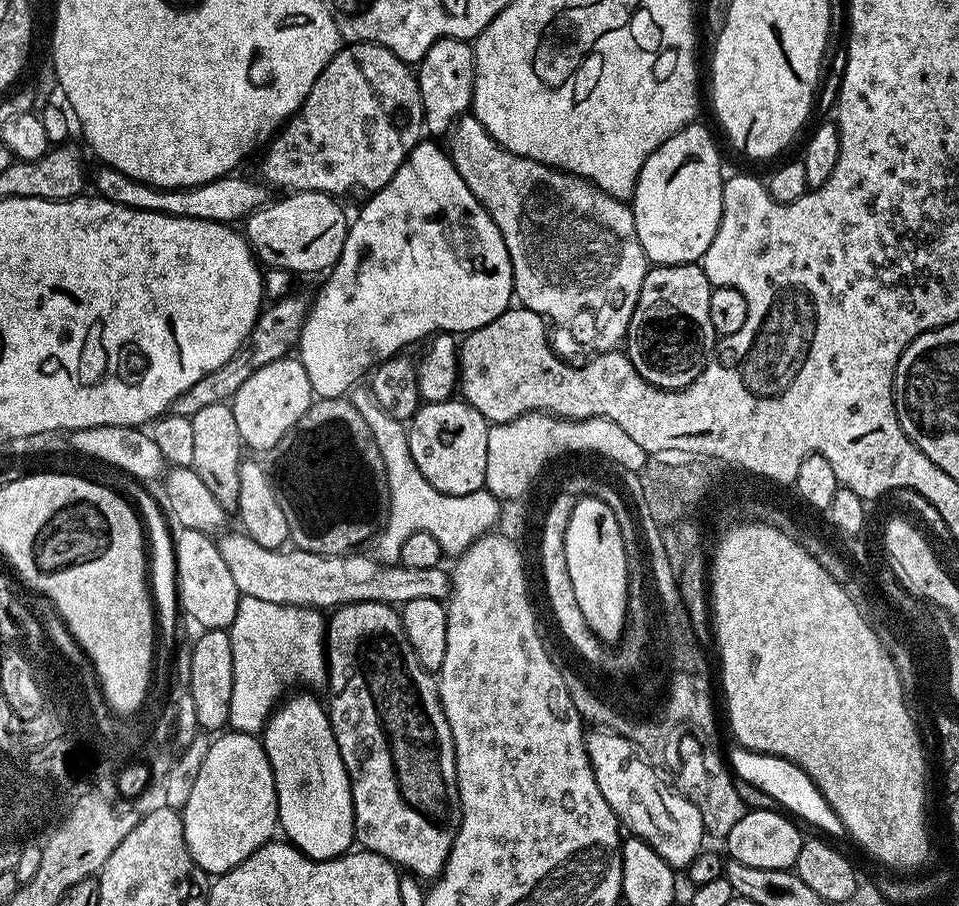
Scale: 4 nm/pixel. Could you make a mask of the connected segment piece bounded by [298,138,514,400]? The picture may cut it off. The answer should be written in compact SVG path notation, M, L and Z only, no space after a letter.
M421 139L419 144L414 146L414 150L404 159L402 166L390 178L390 182L385 188L379 188L376 192L367 197L364 209L360 212L360 217L351 221L346 238L346 246L342 246L342 254L338 262L327 273L324 285L320 288L320 293L316 296L316 301L311 301L308 309L308 317L304 319L304 325L300 331L300 342L298 345L298 359L306 370L306 378L310 378L310 386L313 393L321 400L339 400L345 394L351 393L353 389L361 383L360 380L369 375L377 366L386 360L391 360L393 356L403 353L407 344L412 344L415 340L423 341L433 334L441 332L451 332L453 334L467 334L494 322L498 314L502 314L513 303L514 293L512 291L512 267L510 266L510 254L506 250L506 242L502 242L502 234L498 226L494 226L494 218L470 194L470 186L462 182L458 170L452 164L452 157L439 143L431 139Z

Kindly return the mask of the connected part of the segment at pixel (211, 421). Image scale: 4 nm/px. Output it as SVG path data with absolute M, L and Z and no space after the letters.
M231 403L206 406L190 419L194 426L194 462L191 467L198 478L206 482L210 494L218 498L222 507L226 510L235 509L238 502L238 470L246 448L238 434L238 422L234 422Z

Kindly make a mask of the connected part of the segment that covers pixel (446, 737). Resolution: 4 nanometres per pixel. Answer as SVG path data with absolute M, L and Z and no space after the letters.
M358 602L342 604L327 617L326 620L326 655L328 657L328 679L326 681L326 711L332 723L334 738L338 742L338 750L342 754L342 762L348 771L352 783L352 801L354 802L354 826L356 827L355 843L361 849L376 852L395 864L397 869L405 873L413 872L427 882L435 881L444 868L446 858L450 854L450 846L458 834L460 825L460 795L456 781L456 755L454 742L450 734L450 726L446 722L446 714L440 705L440 689L438 680L433 673L424 669L422 662L414 654L410 642L406 638L406 630L402 626L399 611L391 604L382 602Z

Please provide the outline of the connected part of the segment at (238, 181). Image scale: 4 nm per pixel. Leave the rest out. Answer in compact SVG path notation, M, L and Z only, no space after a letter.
M100 166L97 169L95 191L105 200L127 208L161 212L195 220L212 220L225 226L231 225L233 223L231 220L243 221L270 200L269 189L263 183L260 185L252 180L243 180L240 174L229 174L209 184L193 188L154 188L110 167Z

